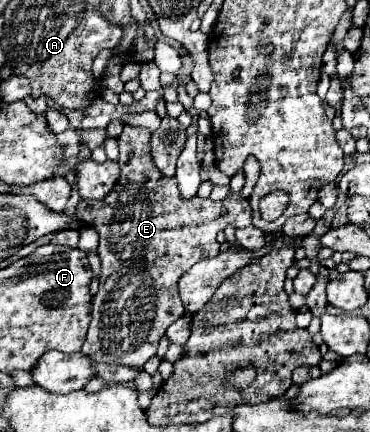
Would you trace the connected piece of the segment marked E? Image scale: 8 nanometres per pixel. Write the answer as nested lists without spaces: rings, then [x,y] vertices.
[[[123,127],[123,133],[117,137],[119,145],[119,167],[121,177],[115,183],[113,191],[101,201],[81,201],[77,205],[77,219],[91,225],[99,233],[97,253],[101,257],[101,279],[99,291],[91,301],[91,325],[87,339],[81,347],[93,361],[103,361],[109,365],[127,365],[143,367],[159,347],[159,339],[171,321],[179,319],[185,311],[179,293],[179,277],[203,257],[215,257],[219,253],[217,233],[227,225],[245,227],[251,223],[251,205],[241,193],[231,193],[223,201],[211,201],[201,197],[183,199],[175,177],[165,177],[153,163],[149,151],[151,133],[143,127]]]

